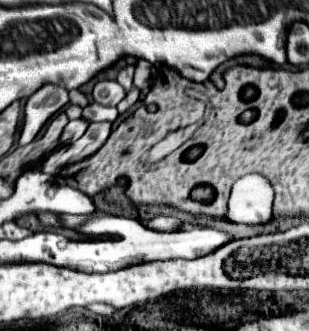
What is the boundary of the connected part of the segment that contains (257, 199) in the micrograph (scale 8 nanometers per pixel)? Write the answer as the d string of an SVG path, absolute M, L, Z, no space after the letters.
M245 175L231 189L225 219L245 225L269 223L273 219L273 197L273 187L263 175Z

